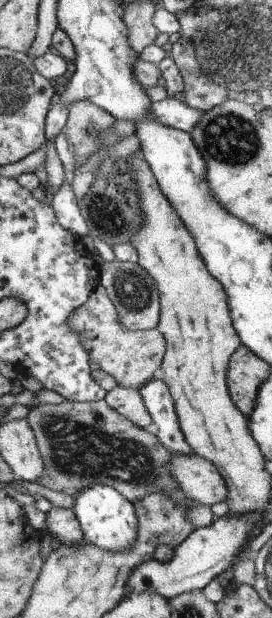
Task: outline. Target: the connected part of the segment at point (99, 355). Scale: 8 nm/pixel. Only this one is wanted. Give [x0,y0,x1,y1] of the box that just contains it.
[67,285,165,390]

